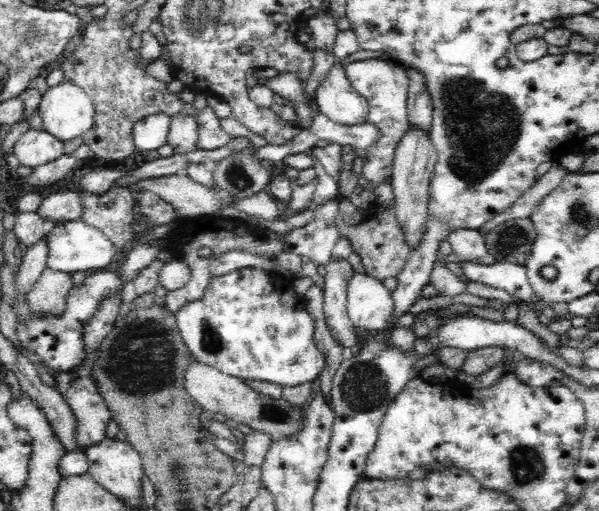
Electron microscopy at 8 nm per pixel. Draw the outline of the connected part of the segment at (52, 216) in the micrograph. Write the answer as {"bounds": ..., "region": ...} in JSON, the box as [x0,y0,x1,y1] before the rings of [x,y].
{"bounds":[37,190,82,225],"region":[[[82,190],[50,193],[48,197],[43,198],[37,214],[55,225],[66,221],[81,221],[82,194]]]}

